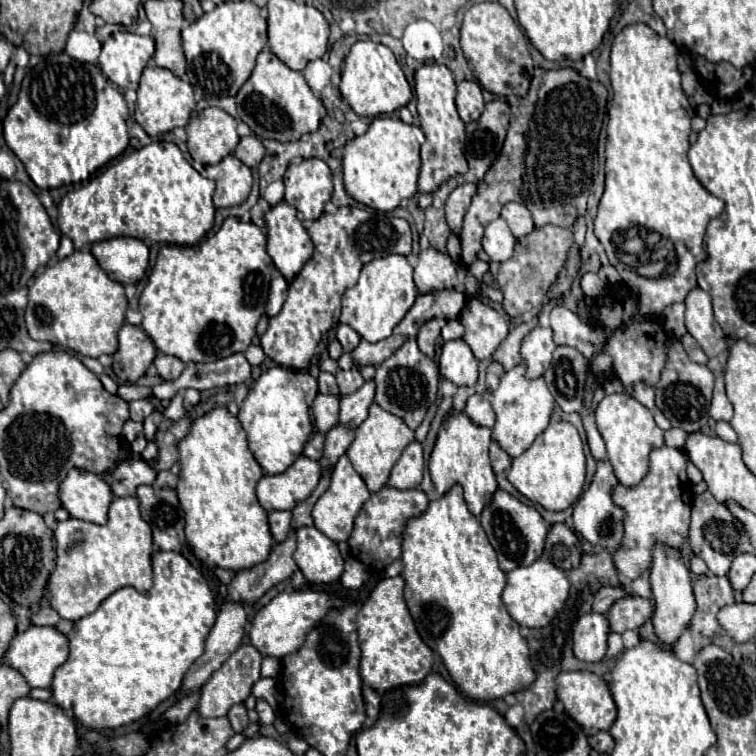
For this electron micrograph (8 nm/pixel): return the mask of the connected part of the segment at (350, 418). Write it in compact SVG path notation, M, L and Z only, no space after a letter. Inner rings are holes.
M370 379L370 381L364 381L364 385L358 391L342 397L340 423L358 427L368 417L368 409L374 403L374 393L376 393L376 383Z

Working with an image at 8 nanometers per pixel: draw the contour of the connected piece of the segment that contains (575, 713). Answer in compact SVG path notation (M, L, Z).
M566 671L566 673L560 673L556 677L556 693L558 693L558 699L564 703L566 713L574 721L578 721L582 725L582 729L584 729L584 733L588 737L598 733L598 731L606 731L614 723L614 717L616 717L618 709L614 705L608 683L600 675L590 673L590 671Z

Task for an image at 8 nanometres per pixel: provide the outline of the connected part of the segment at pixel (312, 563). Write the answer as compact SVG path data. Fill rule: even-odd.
M312 527L298 529L298 547L294 551L294 561L302 575L310 583L334 583L344 571L344 561L338 545L330 541L322 531Z

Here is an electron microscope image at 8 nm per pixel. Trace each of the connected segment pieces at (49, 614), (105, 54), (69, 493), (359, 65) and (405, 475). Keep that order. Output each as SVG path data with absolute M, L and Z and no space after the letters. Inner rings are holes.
M44 605L36 615L32 615L34 625L58 625L60 617L56 609L50 609L50 605Z
M130 31L114 33L100 53L102 73L120 89L138 89L140 75L154 55L154 39Z
M70 469L60 485L60 501L70 517L98 525L106 523L112 499L114 495L110 493L110 485L96 473Z
M358 41L352 45L350 53L344 59L340 93L360 117L376 117L380 113L392 113L408 105L412 99L412 89L394 53L386 45L374 41Z
M412 441L392 467L388 485L396 489L416 489L422 481L422 469L424 469L424 445L418 441Z

